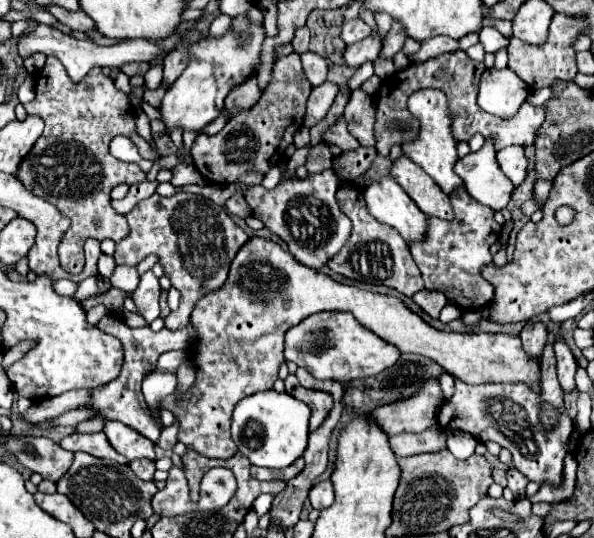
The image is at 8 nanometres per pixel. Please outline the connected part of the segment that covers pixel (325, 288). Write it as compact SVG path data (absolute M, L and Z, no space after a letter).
M252 236L232 260L226 284L206 294L192 312L192 324L198 334L198 344L192 352L198 370L194 384L196 390L192 388L180 398L172 394L160 404L180 420L178 438L182 438L188 448L194 448L208 458L234 456L238 448L230 438L230 418L236 402L248 394L272 388L278 378L278 368L284 362L284 332L304 318L324 310L344 310L354 314L362 326L388 344L394 344L400 352L414 352L432 358L446 372L466 384L524 382L532 386L540 382L538 362L524 354L518 336L436 330L408 310L400 298L336 282L294 260L280 244Z

